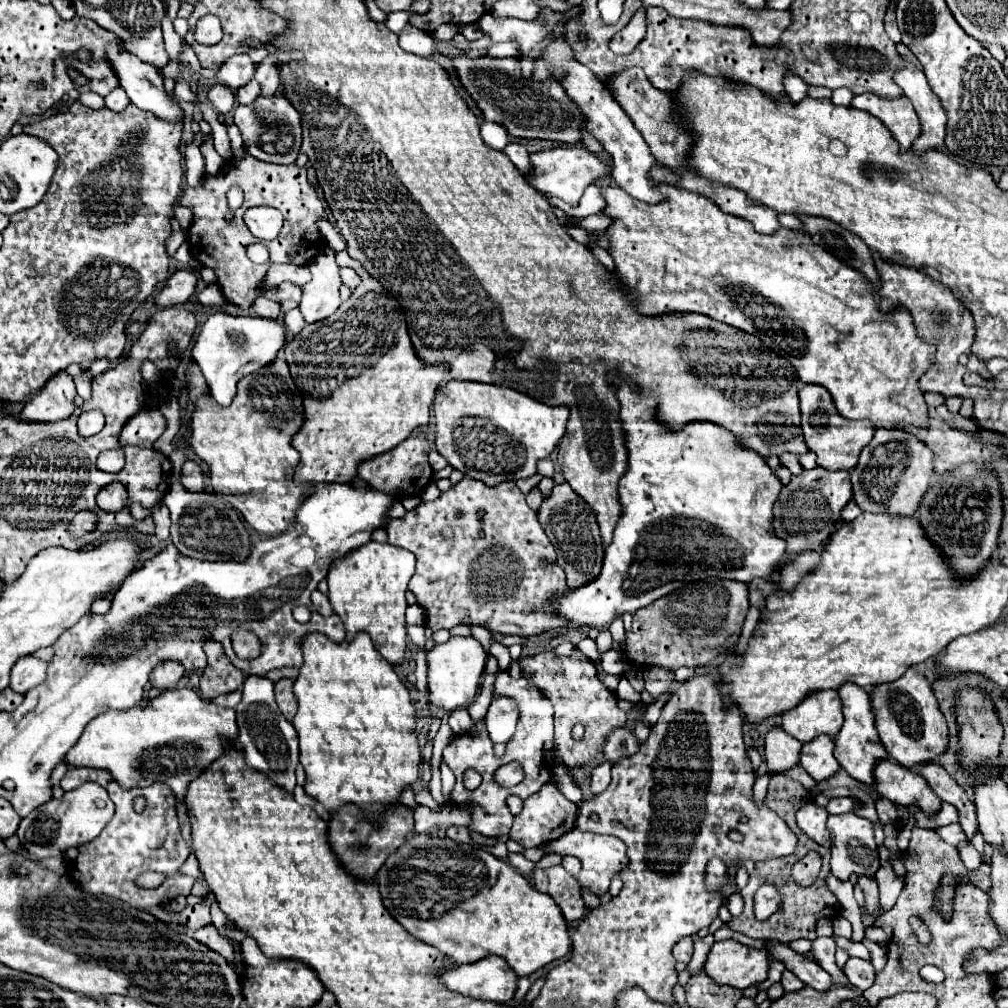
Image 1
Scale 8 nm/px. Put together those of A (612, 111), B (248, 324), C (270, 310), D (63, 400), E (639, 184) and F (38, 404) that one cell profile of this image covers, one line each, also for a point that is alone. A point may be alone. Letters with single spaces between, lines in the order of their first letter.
A E
B
C
D F

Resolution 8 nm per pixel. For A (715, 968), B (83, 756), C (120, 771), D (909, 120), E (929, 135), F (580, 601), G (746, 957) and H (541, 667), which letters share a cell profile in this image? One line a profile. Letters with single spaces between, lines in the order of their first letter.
A G
B C
D
E
F
H

